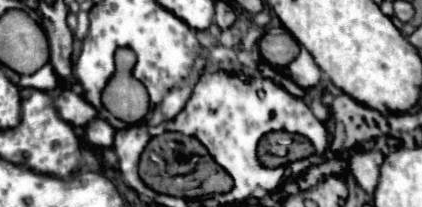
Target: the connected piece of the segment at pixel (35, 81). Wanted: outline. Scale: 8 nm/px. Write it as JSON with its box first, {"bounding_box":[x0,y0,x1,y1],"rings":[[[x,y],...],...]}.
{"bounding_box":[20,63,58,91],"rings":[[[46,63],[32,75],[22,75],[20,77],[20,87],[34,87],[34,89],[44,89],[44,91],[54,91],[58,85],[58,75],[52,67],[52,63]]]}

